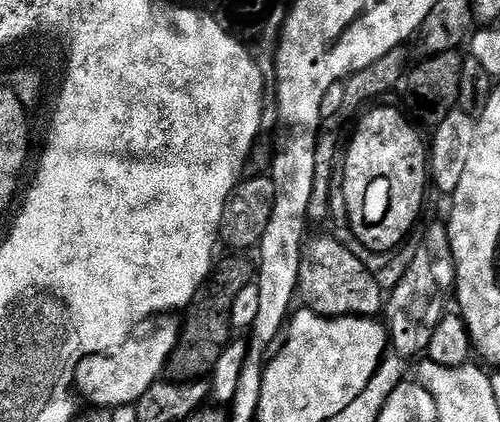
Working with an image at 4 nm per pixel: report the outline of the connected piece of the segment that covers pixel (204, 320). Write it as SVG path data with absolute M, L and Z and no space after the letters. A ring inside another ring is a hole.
M227 255L212 268L209 278L210 283L202 285L199 289L198 297L191 300L186 306L185 314L181 321L179 331L179 342L171 352L170 359L167 360L165 370L166 376L172 381L198 381L206 378L214 369L217 359L221 359L221 351L225 351L227 344L233 340L233 330L229 316L229 295L241 291L243 285L252 284L256 276L257 269L254 264L246 261L243 255ZM213 285L223 285L215 293Z

